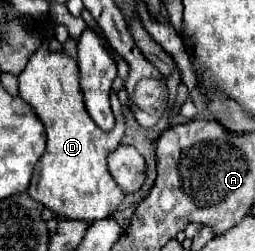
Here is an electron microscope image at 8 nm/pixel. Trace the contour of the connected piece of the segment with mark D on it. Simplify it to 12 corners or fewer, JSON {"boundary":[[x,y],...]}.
{"boundary":[[52,24],[18,76],[48,136],[28,194],[60,218],[112,216],[106,166],[125,133],[96,128]]}

